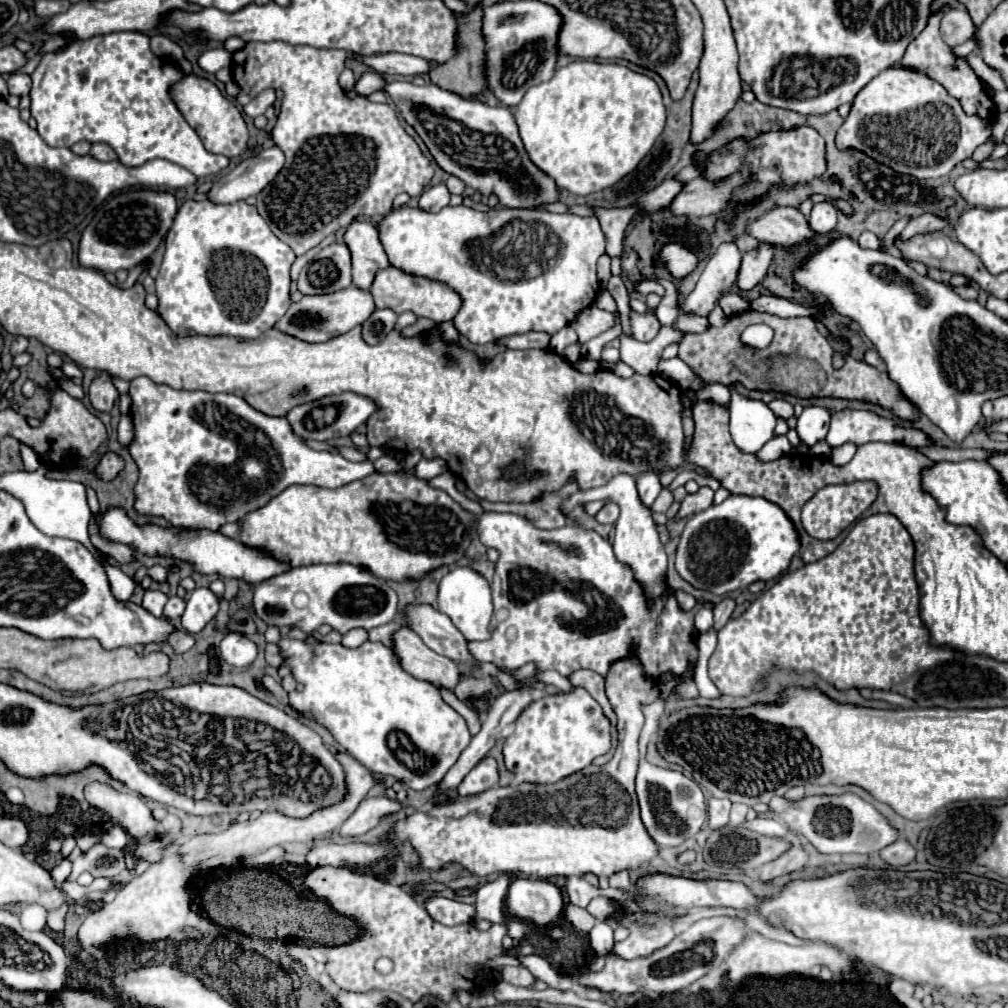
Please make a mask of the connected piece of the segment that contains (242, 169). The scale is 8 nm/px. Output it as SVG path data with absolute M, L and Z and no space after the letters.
M270 147L244 159L230 173L222 175L208 191L214 203L236 203L258 195L284 167L284 153L278 147Z

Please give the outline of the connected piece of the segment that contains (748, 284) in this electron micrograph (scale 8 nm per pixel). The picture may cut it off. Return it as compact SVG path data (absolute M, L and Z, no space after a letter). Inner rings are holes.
M762 245L760 249L742 255L742 265L738 271L738 281L736 281L740 291L748 293L764 279L766 271L770 267L772 255L774 255L772 245Z

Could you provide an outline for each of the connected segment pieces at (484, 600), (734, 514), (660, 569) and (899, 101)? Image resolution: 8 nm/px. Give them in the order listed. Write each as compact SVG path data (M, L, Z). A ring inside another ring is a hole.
M456 567L440 581L438 591L438 611L448 615L456 629L468 639L468 641L486 641L490 639L490 617L492 617L492 599L490 599L490 585L488 581L478 575L470 567Z
M730 495L724 503L712 505L692 517L688 517L684 533L678 543L676 553L676 571L684 581L696 589L712 591L714 595L724 595L728 591L744 589L754 581L770 581L784 575L792 563L792 557L800 551L800 535L792 529L792 519L784 513L782 507L770 503L762 497L748 495Z
M618 475L608 485L600 487L600 489L587 490L584 495L588 502L604 499L614 501L619 505L621 511L618 523L616 523L614 545L612 545L614 555L622 565L632 569L634 579L644 589L646 601L654 603L658 597L662 597L662 591L666 591L666 587L668 587L668 583L666 583L668 559L666 559L664 545L658 539L651 510L643 505L636 493L636 477L634 475Z
M890 67L880 75L876 75L854 97L852 109L844 119L844 125L836 133L836 147L840 151L846 149L862 151L874 161L894 169L896 173L912 175L916 179L928 179L948 175L954 165L968 159L974 153L974 149L982 145L988 137L990 137L990 123L982 123L982 119L978 119L976 115L966 115L960 103L954 97L950 97L940 83L908 69Z

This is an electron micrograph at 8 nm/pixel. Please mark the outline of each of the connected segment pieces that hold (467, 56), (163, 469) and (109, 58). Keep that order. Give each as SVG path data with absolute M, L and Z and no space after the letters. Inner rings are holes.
M476 9L472 13L460 15L460 29L458 29L458 55L450 59L448 63L438 65L434 71L430 71L430 81L450 93L456 93L466 99L478 99L484 91L488 91L488 71L486 71L486 47L484 37L480 31L480 19L482 9Z
M136 377L130 381L128 395L132 399L130 415L136 431L134 441L130 443L130 455L140 469L134 487L134 509L144 517L162 517L178 529L220 531L226 523L240 523L246 515L270 503L270 499L290 485L336 489L374 473L370 461L352 463L342 455L310 449L290 431L284 417L270 417L256 411L250 403L232 393L176 391L168 385L158 385L148 377ZM218 467L230 467L230 471L220 473Z
M126 31L126 33L110 33L110 35L94 35L90 39L74 39L70 41L66 47L62 47L64 51L58 51L54 49L52 53L44 53L38 67L34 69L34 73L30 75L32 77L32 89L30 89L30 113L32 117L38 121L38 133L40 137L52 145L52 147L72 147L74 143L78 141L90 141L90 143L96 143L96 141L102 141L102 143L108 143L116 153L118 153L118 159L128 165L128 167L138 167L138 165L144 165L146 161L150 159L166 159L166 161L172 161L176 165L182 165L186 167L188 171L192 171L196 177L206 177L206 175L216 175L220 173L224 167L228 167L228 157L224 155L214 155L214 153L208 153L200 141L200 137L196 135L196 131L188 125L188 121L182 117L176 101L170 97L170 87L178 81L184 79L184 73L180 71L178 65L174 65L172 61L164 61L162 57L154 55L152 49L150 49L150 37L144 35L144 33L136 33L136 31Z

